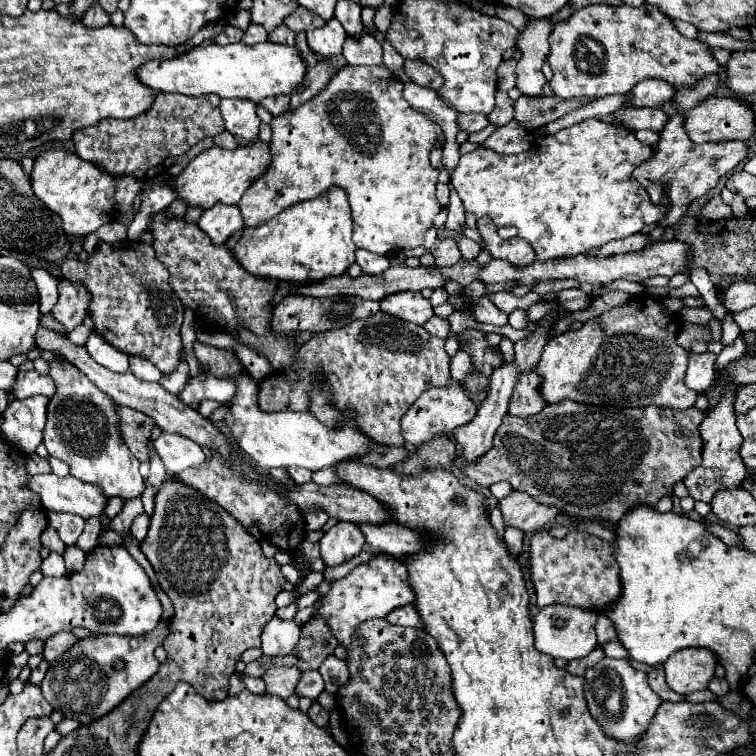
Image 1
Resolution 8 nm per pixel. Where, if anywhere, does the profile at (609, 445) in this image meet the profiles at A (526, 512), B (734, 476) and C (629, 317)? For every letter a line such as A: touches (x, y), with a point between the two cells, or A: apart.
A: touches (538, 501)
B: touches (700, 447)
C: touches (620, 407)

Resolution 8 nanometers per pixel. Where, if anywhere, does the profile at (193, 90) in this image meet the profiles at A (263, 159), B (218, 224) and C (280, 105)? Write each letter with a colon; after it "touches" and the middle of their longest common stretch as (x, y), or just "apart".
A: apart
B: apart
C: touches (273, 95)

